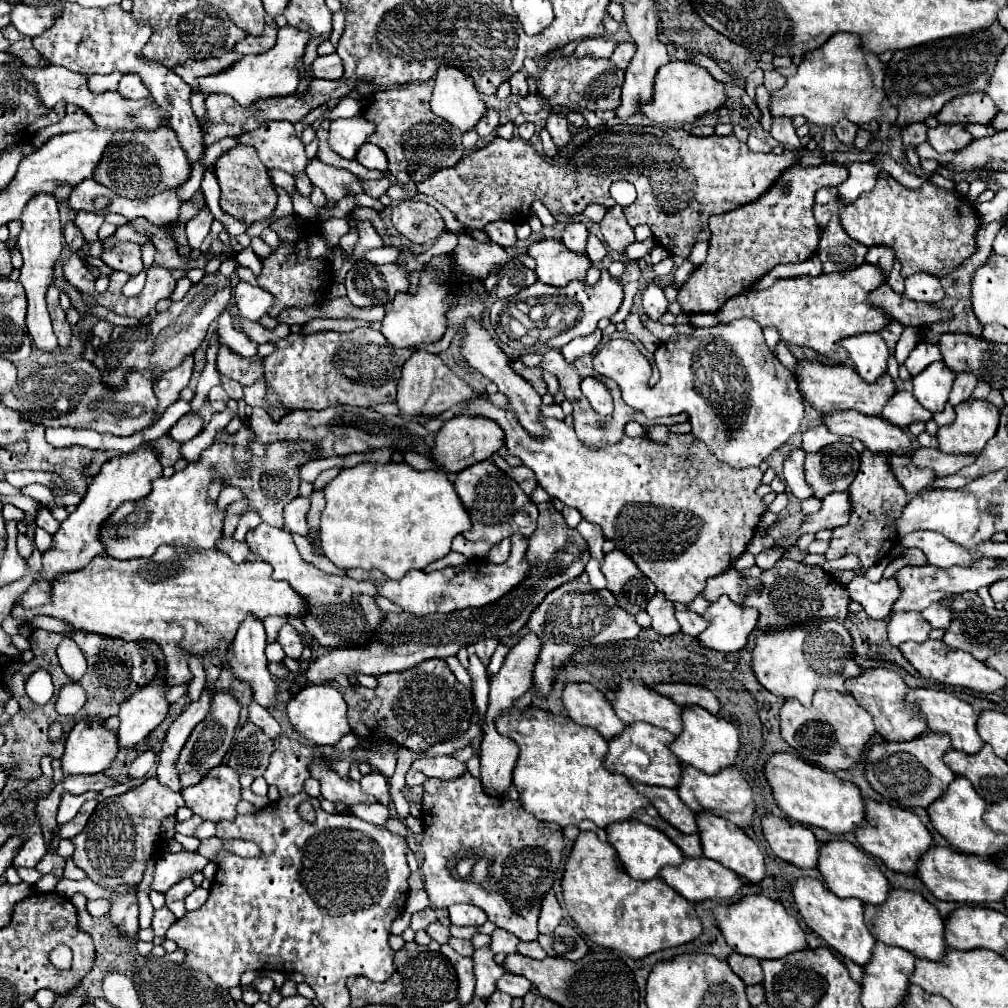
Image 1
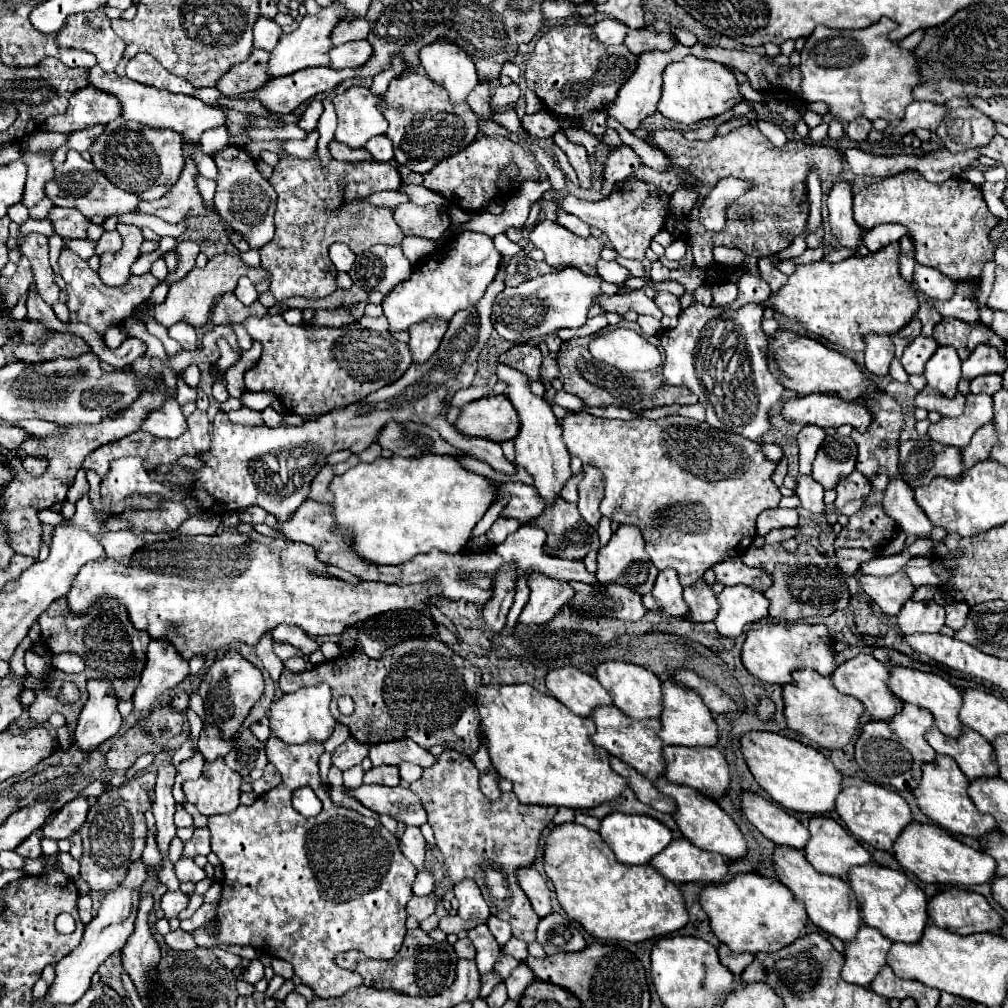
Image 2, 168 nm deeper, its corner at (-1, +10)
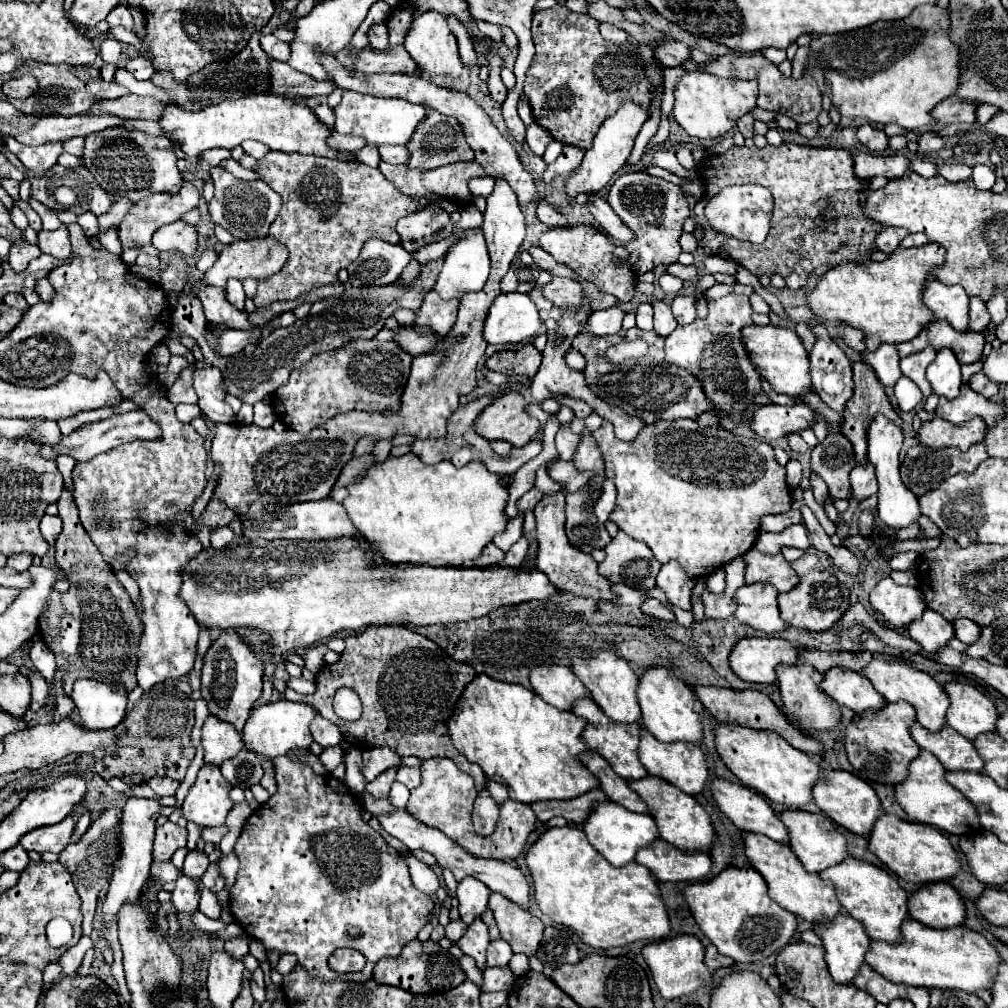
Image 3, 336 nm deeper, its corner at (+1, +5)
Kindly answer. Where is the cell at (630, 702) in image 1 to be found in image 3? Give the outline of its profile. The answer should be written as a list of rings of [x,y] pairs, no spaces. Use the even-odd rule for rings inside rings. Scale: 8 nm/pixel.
[[[597,651],[593,657],[577,659],[573,667],[575,675],[591,691],[593,701],[603,709],[603,713],[617,723],[635,723],[641,719],[641,707],[637,703],[639,677],[633,673],[629,663],[611,651]]]

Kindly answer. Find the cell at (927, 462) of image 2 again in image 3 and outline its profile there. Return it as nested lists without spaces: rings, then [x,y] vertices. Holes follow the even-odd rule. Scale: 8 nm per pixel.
[[[983,443],[971,445],[967,453],[963,453],[959,449],[931,449],[931,447],[925,447],[925,445],[915,445],[907,451],[905,461],[901,463],[901,481],[905,483],[905,487],[909,491],[913,491],[917,497],[921,497],[923,493],[939,487],[939,483],[947,477],[953,477],[961,471],[973,473],[975,467],[985,459],[987,459],[987,453],[985,453]]]

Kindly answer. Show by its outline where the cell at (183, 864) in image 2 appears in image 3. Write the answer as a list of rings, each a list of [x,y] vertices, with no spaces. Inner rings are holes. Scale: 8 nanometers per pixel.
[[[191,851],[185,859],[183,875],[187,875],[189,879],[201,879],[201,875],[207,871],[207,865],[209,865],[209,859],[207,859],[205,853]]]

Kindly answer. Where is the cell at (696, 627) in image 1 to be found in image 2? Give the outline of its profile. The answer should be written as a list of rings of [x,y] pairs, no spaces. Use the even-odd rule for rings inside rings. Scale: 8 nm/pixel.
[[[705,580],[695,582],[693,586],[687,586],[683,590],[685,602],[691,608],[693,614],[693,622],[711,622],[717,616],[717,596],[713,594],[711,586],[705,584]]]

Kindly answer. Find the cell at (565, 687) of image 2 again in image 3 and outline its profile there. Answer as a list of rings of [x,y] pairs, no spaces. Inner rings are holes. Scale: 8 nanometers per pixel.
[[[561,665],[535,667],[535,671],[531,671],[531,687],[549,705],[563,711],[571,711],[579,699],[591,699],[589,689],[579,681],[571,667]]]

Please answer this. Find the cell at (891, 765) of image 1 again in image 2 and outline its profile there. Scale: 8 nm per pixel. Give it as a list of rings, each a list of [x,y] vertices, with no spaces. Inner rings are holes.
[[[905,704],[891,720],[871,720],[863,726],[855,742],[855,760],[867,778],[879,786],[893,786],[895,790],[913,790],[921,780],[921,766],[935,760],[935,750],[925,742],[923,734],[933,726],[929,710]]]

